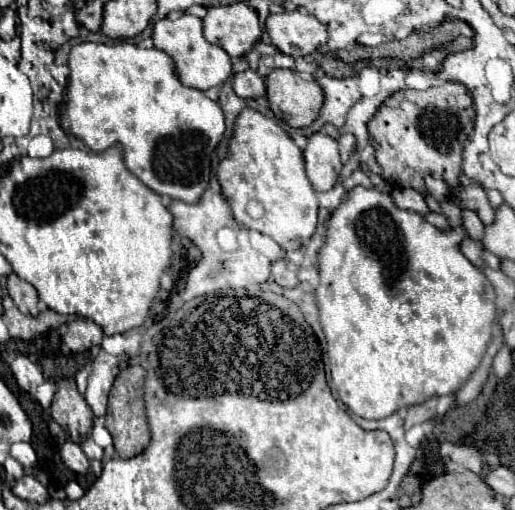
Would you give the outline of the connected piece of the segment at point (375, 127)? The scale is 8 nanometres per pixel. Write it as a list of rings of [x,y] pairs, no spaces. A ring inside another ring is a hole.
[[[444,82],[440,86],[432,86],[428,90],[398,90],[390,98],[382,102],[374,118],[368,122],[368,132],[376,148],[376,160],[382,166],[382,176],[394,188],[414,188],[422,196],[426,196],[424,176],[432,174],[446,180],[450,186],[458,184],[458,174],[462,172],[462,144],[474,130],[476,108],[472,96],[468,94],[466,86],[460,82]]]

